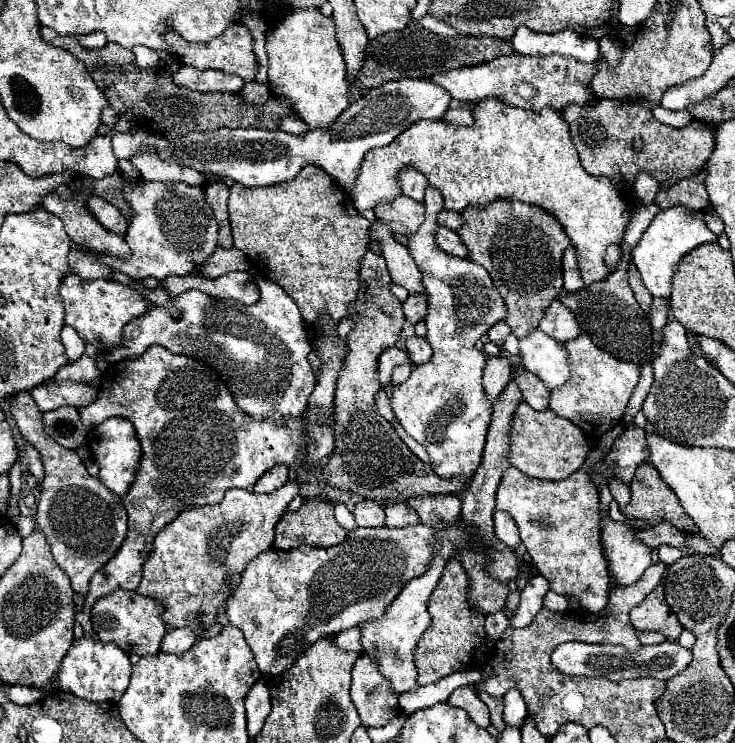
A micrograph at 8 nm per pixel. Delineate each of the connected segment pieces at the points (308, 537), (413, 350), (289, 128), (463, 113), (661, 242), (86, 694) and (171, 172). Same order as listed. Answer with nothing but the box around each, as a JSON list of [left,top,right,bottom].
[[276,499,348,549],[404,335,432,363],[280,117,308,135],[442,107,474,125],[636,207,716,265],[54,635,130,703],[130,151,208,187]]

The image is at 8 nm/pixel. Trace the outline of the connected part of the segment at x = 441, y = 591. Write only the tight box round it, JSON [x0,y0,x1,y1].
[414,559,486,685]

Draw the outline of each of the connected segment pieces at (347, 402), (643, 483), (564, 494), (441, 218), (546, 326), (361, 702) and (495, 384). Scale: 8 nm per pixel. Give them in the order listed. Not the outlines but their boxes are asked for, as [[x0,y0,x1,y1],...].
[[322,251,468,501],[624,463,698,533],[496,424,623,613],[438,211,464,231],[540,299,580,343],[350,655,400,727],[484,355,512,401]]

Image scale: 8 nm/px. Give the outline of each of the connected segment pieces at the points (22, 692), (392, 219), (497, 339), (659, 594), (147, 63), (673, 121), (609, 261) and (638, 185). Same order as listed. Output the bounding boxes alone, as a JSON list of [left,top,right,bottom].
[[6,685,42,705],[374,197,424,237],[488,321,510,347],[630,585,684,641],[132,45,160,69],[652,107,692,127],[606,245,622,269],[634,173,658,205]]

